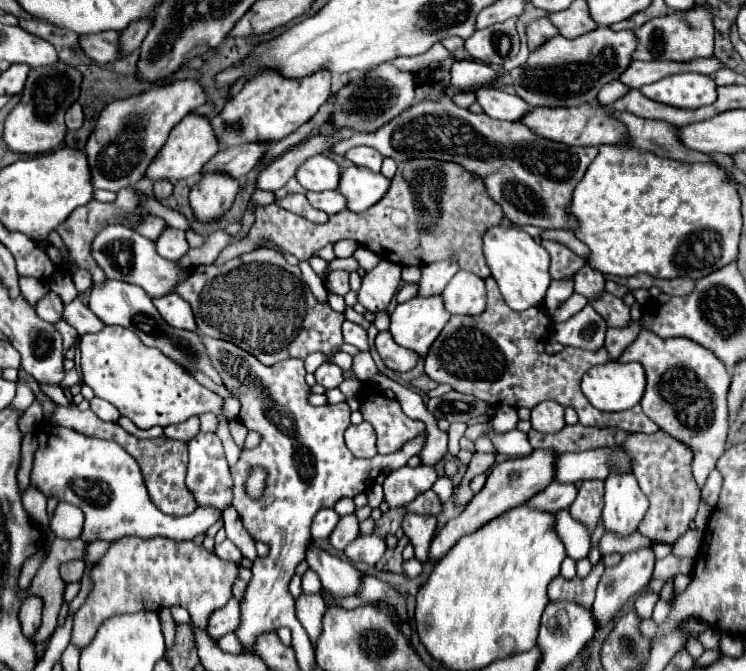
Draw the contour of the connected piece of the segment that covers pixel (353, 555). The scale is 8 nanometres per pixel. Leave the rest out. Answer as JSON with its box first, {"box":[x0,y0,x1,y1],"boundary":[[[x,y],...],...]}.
{"box":[345,535,385,565],"boundary":[[[359,535],[353,543],[347,545],[345,555],[349,561],[361,561],[367,565],[375,565],[385,553],[385,541],[377,535]]]}

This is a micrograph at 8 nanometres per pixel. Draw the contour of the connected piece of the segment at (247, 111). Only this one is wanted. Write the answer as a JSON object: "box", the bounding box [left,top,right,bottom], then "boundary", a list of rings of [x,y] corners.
{"box":[211,69,331,147],"boundary":[[[327,69],[315,71],[303,79],[287,79],[279,71],[261,71],[245,85],[237,95],[233,95],[219,117],[211,119],[211,125],[221,143],[233,147],[241,143],[257,141],[279,141],[307,123],[319,107],[331,95],[331,73]]]}

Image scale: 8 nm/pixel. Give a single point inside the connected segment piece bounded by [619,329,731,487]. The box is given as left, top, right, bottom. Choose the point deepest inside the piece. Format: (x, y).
(686, 395)

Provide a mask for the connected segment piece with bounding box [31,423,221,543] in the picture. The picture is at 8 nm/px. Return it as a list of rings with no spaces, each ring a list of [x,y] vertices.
[[[49,423],[39,425],[37,439],[39,449],[35,453],[31,485],[39,487],[47,497],[53,495],[83,511],[85,521],[81,539],[87,543],[97,539],[113,541],[125,535],[185,541],[203,535],[221,517],[221,513],[211,507],[199,507],[185,517],[169,517],[161,513],[147,495],[137,461],[115,441],[87,437]]]

